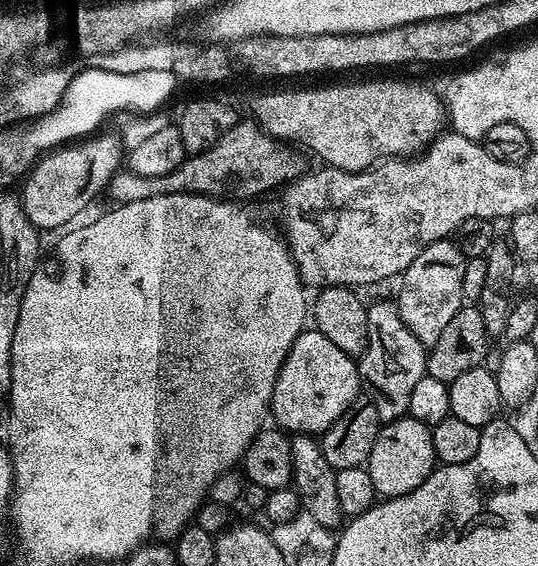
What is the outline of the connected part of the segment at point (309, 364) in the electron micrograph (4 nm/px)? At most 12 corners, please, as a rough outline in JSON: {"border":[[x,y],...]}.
{"border":[[319,329],[297,335],[269,413],[322,435],[360,396],[356,358]]}

